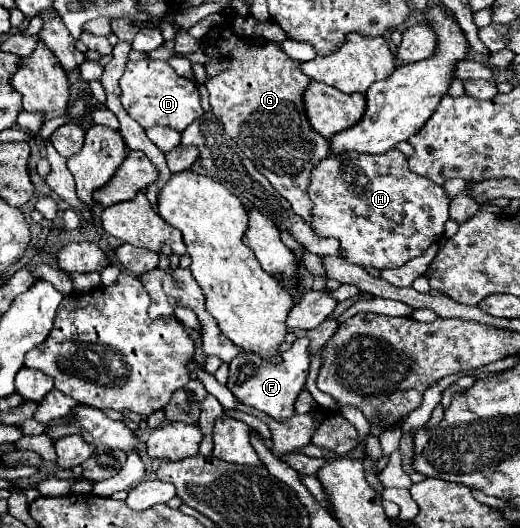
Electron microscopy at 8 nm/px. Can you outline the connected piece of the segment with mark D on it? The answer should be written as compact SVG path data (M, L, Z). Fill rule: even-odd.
M140 60L140 62L128 62L122 78L120 78L120 102L124 110L142 126L168 126L174 130L188 128L200 114L204 114L200 106L200 92L196 84L180 74L174 72L174 68L168 66L168 62L160 60Z

